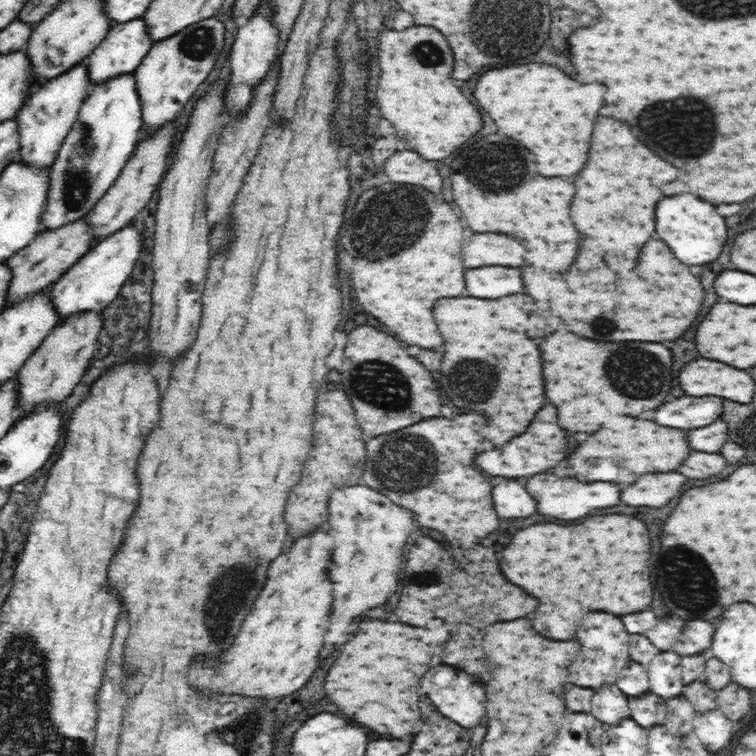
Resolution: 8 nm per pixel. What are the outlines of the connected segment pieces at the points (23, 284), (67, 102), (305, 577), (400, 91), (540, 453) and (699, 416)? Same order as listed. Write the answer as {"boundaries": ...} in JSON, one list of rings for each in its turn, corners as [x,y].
{"boundaries":[[[[87,217],[78,218],[70,225],[62,226],[62,229],[42,231],[32,243],[24,246],[22,250],[18,250],[6,262],[11,272],[11,279],[4,309],[14,307],[27,297],[32,297],[36,292],[49,289],[51,285],[62,278],[62,274],[70,266],[74,266],[90,250],[91,246],[95,245],[94,243]]],[[[83,62],[72,66],[68,72],[52,79],[52,82],[48,80],[34,89],[16,114],[21,144],[18,155],[24,165],[43,170],[55,164],[60,146],[74,126],[82,103],[89,96],[91,86],[87,65]]],[[[318,530],[310,536],[298,538],[288,554],[278,556],[268,570],[268,582],[262,588],[262,594],[256,598],[252,612],[242,622],[242,634],[234,638],[234,644],[226,650],[226,654],[218,656],[218,666],[210,666],[206,656],[196,656],[186,678],[190,686],[198,688],[206,696],[218,696],[218,694],[238,694],[238,696],[252,696],[252,698],[282,698],[298,688],[302,688],[314,668],[318,666],[318,654],[324,644],[324,634],[328,626],[328,614],[332,608],[332,584],[328,582],[326,568],[330,566],[330,552],[334,541],[324,530]]],[[[412,26],[404,32],[382,32],[378,68],[378,108],[382,116],[392,122],[396,136],[404,142],[406,150],[414,150],[426,160],[442,160],[450,156],[450,150],[456,150],[482,128],[480,112],[468,104],[460,88],[452,82],[452,50],[446,38],[432,26]]],[[[544,406],[538,410],[534,422],[528,426],[528,430],[520,436],[514,436],[506,446],[498,450],[492,450],[490,454],[500,454],[500,462],[498,466],[486,466],[486,458],[484,452],[478,454],[478,458],[474,458],[476,466],[480,466],[484,472],[492,474],[492,476],[506,476],[506,478],[524,478],[524,476],[534,476],[540,474],[552,466],[556,466],[558,462],[566,460],[570,456],[570,450],[566,448],[566,434],[562,432],[562,428],[558,428],[556,424],[556,410],[554,406]]],[[[680,396],[656,408],[652,420],[660,426],[670,426],[680,430],[702,428],[718,420],[718,416],[722,414],[722,404],[724,404],[722,398],[712,398],[712,396],[706,398]]]]}

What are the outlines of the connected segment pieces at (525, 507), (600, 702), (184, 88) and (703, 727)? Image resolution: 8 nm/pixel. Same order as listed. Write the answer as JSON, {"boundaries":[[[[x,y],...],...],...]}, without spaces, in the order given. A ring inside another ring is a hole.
{"boundaries":[[[[502,482],[494,486],[492,502],[500,518],[528,518],[536,512],[534,500],[518,482]]],[[[600,686],[594,690],[592,714],[600,722],[618,724],[622,718],[630,716],[628,696],[618,686]]],[[[212,16],[190,24],[178,34],[152,43],[148,54],[135,70],[136,90],[142,107],[142,137],[152,136],[158,128],[180,115],[184,104],[194,96],[198,86],[212,72],[220,52],[224,50],[224,23]]],[[[710,710],[693,718],[693,725],[699,740],[708,752],[718,752],[730,744],[734,736],[734,724],[720,710]]]]}

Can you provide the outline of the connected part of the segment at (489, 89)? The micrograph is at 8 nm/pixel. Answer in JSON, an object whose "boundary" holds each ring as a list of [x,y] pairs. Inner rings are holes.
{"boundary":[[[524,64],[488,70],[476,82],[474,96],[496,126],[536,154],[538,174],[574,176],[582,170],[590,150],[594,120],[602,106],[604,86],[580,84],[562,70],[542,64]]]}

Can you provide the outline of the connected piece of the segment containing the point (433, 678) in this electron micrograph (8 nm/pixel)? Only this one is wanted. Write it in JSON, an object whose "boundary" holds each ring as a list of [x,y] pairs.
{"boundary":[[[436,666],[430,668],[422,678],[422,690],[428,694],[428,698],[434,702],[434,706],[448,716],[450,720],[458,722],[464,728],[472,728],[480,722],[480,718],[486,712],[486,690],[482,684],[474,682],[470,674],[464,670],[456,670],[452,666]]]}

